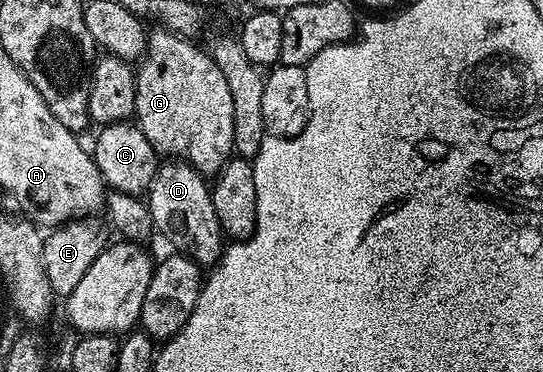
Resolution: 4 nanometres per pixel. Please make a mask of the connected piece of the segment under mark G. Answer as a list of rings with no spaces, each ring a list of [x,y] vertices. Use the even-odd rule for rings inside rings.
[[[164,27],[147,34],[147,51],[135,69],[135,115],[139,130],[149,139],[156,154],[182,159],[204,175],[214,175],[233,156],[233,95],[221,75],[221,67],[206,48],[198,49],[194,40],[179,36]]]

